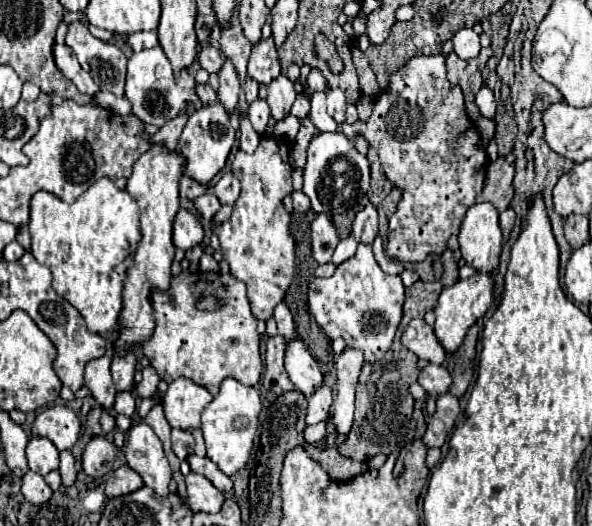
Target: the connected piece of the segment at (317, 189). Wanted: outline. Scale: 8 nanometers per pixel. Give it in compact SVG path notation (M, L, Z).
M332 131L332 133L316 133L308 145L308 161L304 165L304 195L308 195L312 209L316 213L326 213L328 217L338 215L338 213L346 213L352 207L358 207L360 203L360 191L362 191L362 201L366 201L366 191L370 189L370 163L366 159L366 155L362 155L356 147L354 141L350 141L348 137L344 137L344 133L340 131Z

